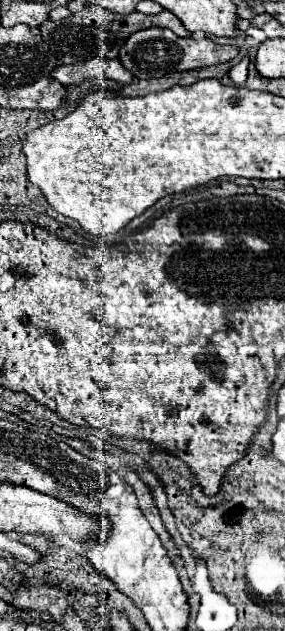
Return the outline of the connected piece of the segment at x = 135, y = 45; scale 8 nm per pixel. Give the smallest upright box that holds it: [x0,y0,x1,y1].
[118,27,238,79]

